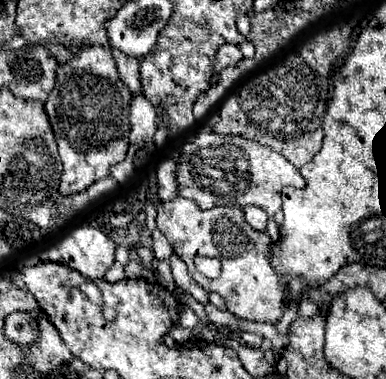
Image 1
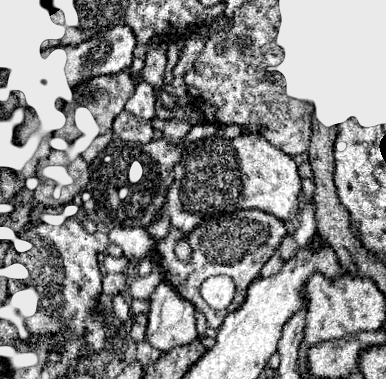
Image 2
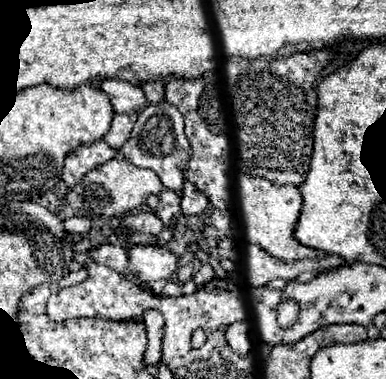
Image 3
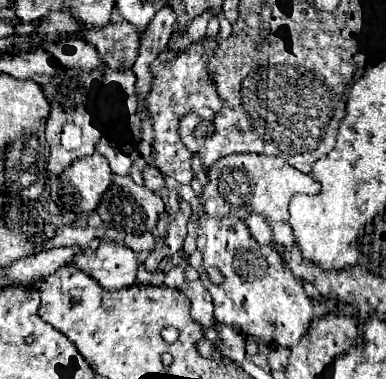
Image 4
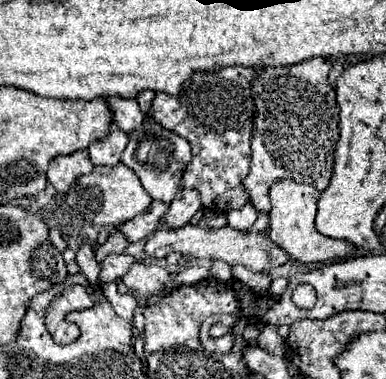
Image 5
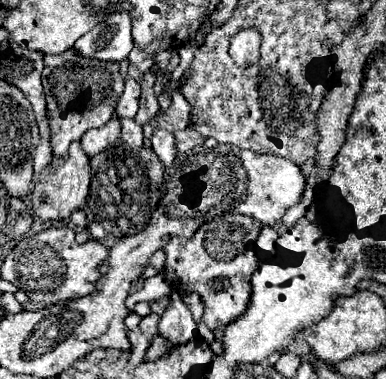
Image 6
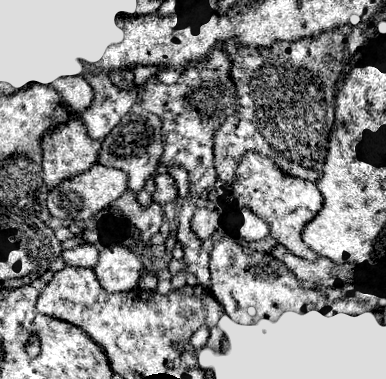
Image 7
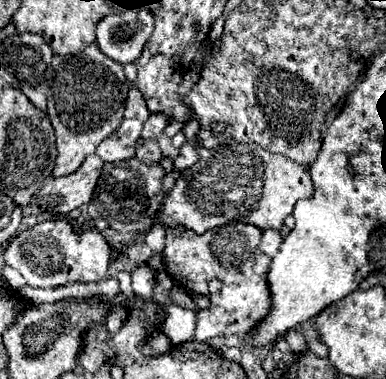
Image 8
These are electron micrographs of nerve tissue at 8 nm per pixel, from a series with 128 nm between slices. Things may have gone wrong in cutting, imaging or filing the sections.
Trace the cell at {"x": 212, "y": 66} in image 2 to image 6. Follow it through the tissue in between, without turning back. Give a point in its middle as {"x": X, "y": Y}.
{"x": 275, "y": 108}

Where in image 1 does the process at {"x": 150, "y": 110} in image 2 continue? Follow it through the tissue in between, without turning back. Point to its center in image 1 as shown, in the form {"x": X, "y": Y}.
{"x": 144, "y": 116}

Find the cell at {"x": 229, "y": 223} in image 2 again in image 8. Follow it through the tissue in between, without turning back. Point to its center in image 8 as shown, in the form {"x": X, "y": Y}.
{"x": 228, "y": 252}

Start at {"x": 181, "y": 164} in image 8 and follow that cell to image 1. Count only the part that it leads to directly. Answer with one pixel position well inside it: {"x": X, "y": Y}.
{"x": 169, "y": 187}

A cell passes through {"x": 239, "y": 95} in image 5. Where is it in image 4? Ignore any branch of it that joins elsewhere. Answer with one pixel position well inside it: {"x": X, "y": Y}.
{"x": 180, "y": 85}

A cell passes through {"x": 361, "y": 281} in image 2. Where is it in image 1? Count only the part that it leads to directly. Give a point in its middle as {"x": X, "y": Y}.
{"x": 364, "y": 342}

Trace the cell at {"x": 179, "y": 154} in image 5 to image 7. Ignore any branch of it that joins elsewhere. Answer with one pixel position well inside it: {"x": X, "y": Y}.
{"x": 134, "y": 149}

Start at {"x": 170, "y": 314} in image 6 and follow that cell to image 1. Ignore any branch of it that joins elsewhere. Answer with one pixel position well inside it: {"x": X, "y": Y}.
{"x": 187, "y": 319}

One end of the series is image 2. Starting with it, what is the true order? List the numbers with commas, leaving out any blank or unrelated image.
2, 6, 8, 1, 4, 7, 3, 5

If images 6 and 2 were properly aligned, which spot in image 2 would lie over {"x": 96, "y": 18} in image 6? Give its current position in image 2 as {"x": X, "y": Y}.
{"x": 99, "y": 24}

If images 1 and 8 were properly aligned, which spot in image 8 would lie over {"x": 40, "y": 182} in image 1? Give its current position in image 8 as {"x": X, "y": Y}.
{"x": 38, "y": 171}

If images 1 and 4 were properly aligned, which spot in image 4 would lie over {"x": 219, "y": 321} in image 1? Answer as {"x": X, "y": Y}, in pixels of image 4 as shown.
{"x": 225, "y": 332}

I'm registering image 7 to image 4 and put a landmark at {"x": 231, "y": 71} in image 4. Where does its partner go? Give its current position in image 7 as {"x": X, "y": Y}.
{"x": 235, "y": 71}

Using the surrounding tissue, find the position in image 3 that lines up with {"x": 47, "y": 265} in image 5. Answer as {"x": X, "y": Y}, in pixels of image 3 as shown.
{"x": 56, "y": 267}

